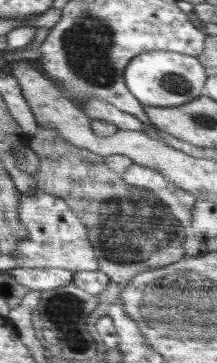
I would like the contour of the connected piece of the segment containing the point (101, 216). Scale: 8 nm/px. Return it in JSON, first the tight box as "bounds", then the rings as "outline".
{"bounds":[30,127,186,289],"outline":[[[38,127],[30,141],[30,149],[41,155],[38,174],[34,175],[37,187],[61,196],[70,204],[80,223],[87,227],[90,243],[95,248],[95,256],[98,258],[99,270],[118,283],[121,289],[126,288],[134,275],[151,268],[166,267],[182,259],[180,253],[185,253],[182,249],[186,235],[185,227],[180,225],[170,208],[152,191],[126,183],[122,174],[107,167],[105,158],[101,155],[70,144],[48,128]]]}

